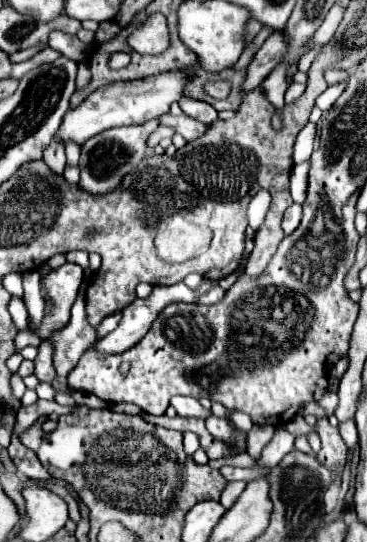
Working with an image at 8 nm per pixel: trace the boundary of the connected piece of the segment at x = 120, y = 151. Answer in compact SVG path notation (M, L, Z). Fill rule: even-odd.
M149 120L145 124L135 124L135 126L125 126L125 128L109 128L93 138L89 138L83 146L81 146L81 160L79 160L79 168L81 168L81 180L79 180L79 188L91 194L105 194L111 192L121 178L131 172L143 158L145 158L145 140L149 138L149 134L157 128L157 120Z

